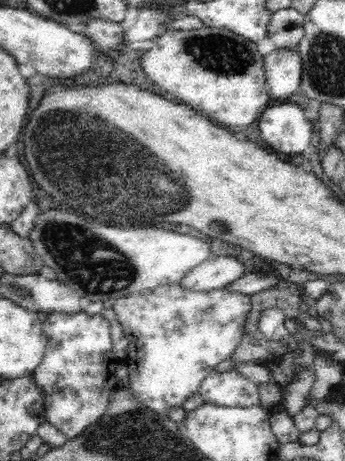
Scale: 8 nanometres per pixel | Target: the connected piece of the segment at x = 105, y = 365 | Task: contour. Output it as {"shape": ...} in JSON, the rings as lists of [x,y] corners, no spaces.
{"shape":[[[83,310],[71,314],[55,311],[47,314],[43,321],[43,332],[48,335],[48,349],[45,351],[44,359],[35,368],[34,383],[44,393],[43,415],[46,421],[64,433],[67,439],[79,437],[89,428],[89,425],[93,425],[105,415],[109,397],[117,388],[113,373],[121,360],[111,351],[112,339],[109,322],[101,313],[89,315]]]}

